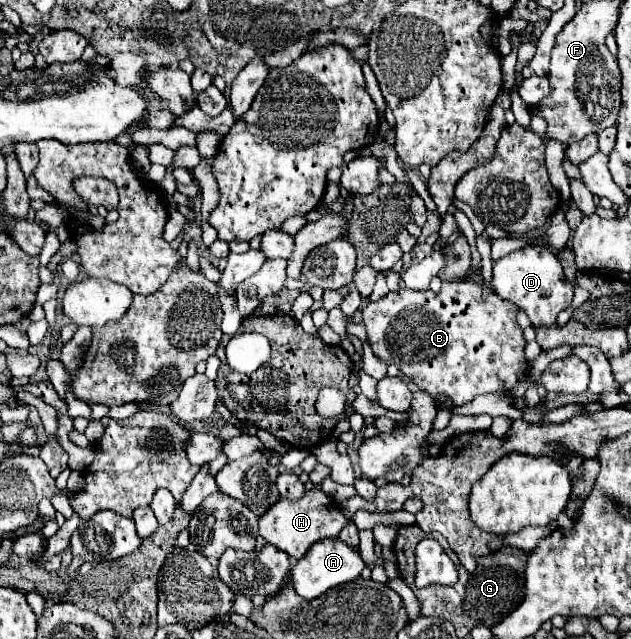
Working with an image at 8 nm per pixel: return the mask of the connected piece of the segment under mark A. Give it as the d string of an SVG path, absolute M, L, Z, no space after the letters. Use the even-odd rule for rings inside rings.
M321 539L319 543L315 543L315 547L311 547L311 551L307 551L307 555L303 555L303 559L295 563L295 567L291 569L291 583L303 599L315 599L335 585L357 579L363 567L365 563L357 547L351 547L341 539Z

